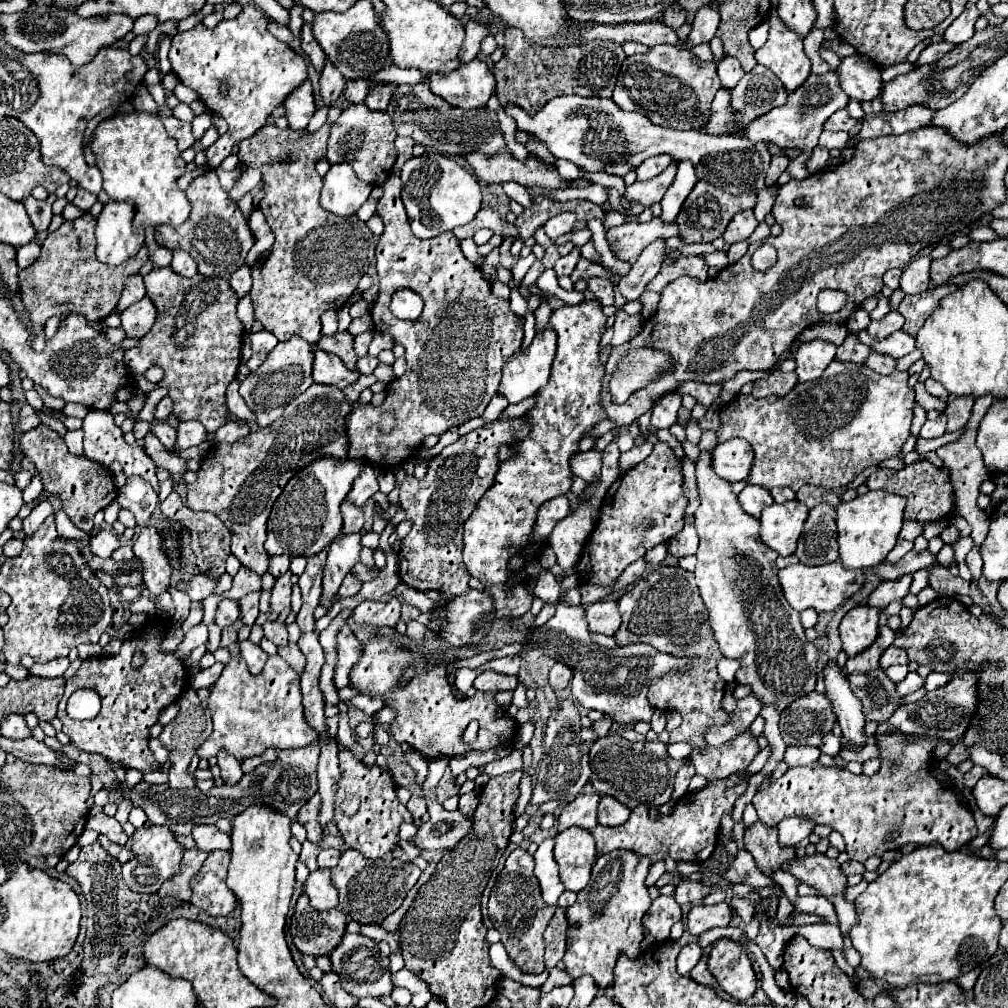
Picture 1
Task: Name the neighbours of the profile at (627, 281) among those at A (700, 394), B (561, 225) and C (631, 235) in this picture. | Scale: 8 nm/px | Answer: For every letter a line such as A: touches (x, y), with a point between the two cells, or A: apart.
A: apart
B: apart
C: touches (647, 245)

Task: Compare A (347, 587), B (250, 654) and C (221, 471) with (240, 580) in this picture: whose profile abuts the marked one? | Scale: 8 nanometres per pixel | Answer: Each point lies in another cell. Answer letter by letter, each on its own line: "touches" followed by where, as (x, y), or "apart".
A: apart
B: apart
C: touches (251, 570)

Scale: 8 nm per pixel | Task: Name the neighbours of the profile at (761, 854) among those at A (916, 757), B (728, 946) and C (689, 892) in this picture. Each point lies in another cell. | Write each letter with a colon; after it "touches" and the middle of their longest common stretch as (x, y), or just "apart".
A: touches (767, 823)
B: apart
C: apart

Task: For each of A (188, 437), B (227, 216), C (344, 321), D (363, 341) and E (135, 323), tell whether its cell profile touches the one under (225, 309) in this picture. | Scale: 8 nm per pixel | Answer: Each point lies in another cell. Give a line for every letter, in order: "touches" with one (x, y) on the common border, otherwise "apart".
A: touches (196, 421)
B: touches (212, 277)
C: apart
D: apart
E: touches (155, 317)

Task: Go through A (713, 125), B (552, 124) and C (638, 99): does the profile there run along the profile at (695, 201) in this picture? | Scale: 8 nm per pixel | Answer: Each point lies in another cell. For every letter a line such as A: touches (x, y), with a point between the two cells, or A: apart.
A: apart
B: touches (724, 190)
C: apart

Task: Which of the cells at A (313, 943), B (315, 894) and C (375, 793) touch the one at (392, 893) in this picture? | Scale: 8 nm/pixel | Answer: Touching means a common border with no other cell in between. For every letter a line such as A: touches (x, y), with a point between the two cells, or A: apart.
A: touches (342, 911)
B: touches (335, 888)
C: touches (365, 856)

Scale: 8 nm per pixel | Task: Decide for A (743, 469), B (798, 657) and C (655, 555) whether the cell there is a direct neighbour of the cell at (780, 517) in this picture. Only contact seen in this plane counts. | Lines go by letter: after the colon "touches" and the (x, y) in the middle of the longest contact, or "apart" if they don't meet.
A: apart
B: touches (763, 541)
C: apart

